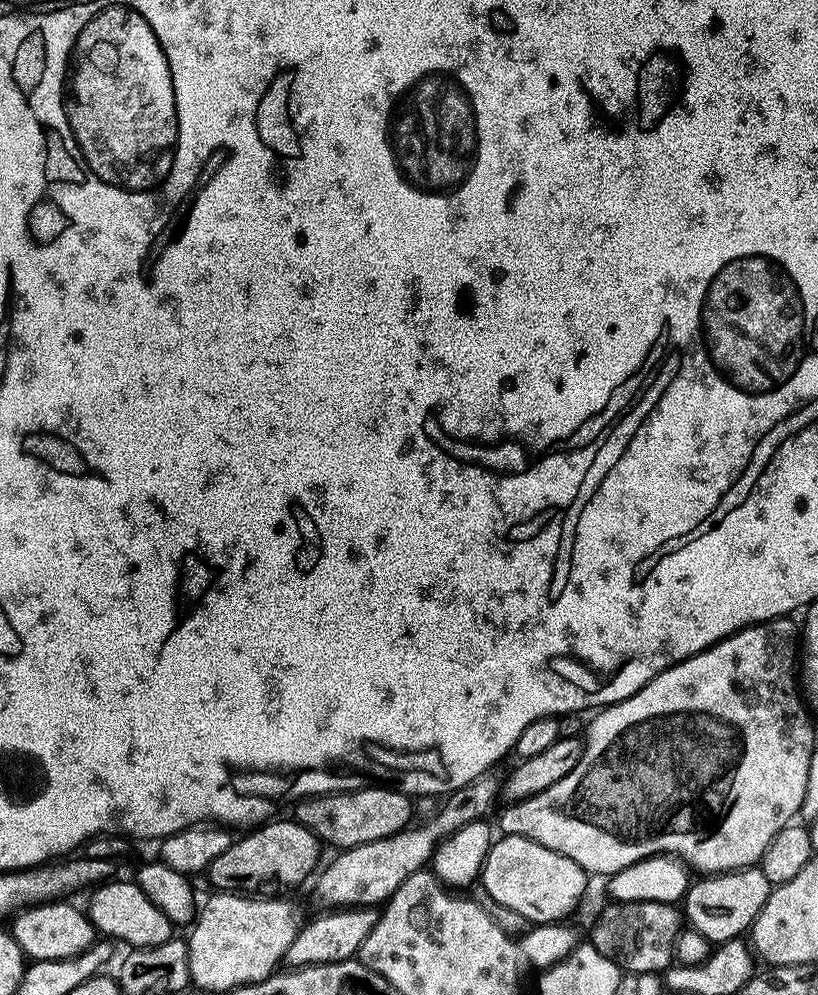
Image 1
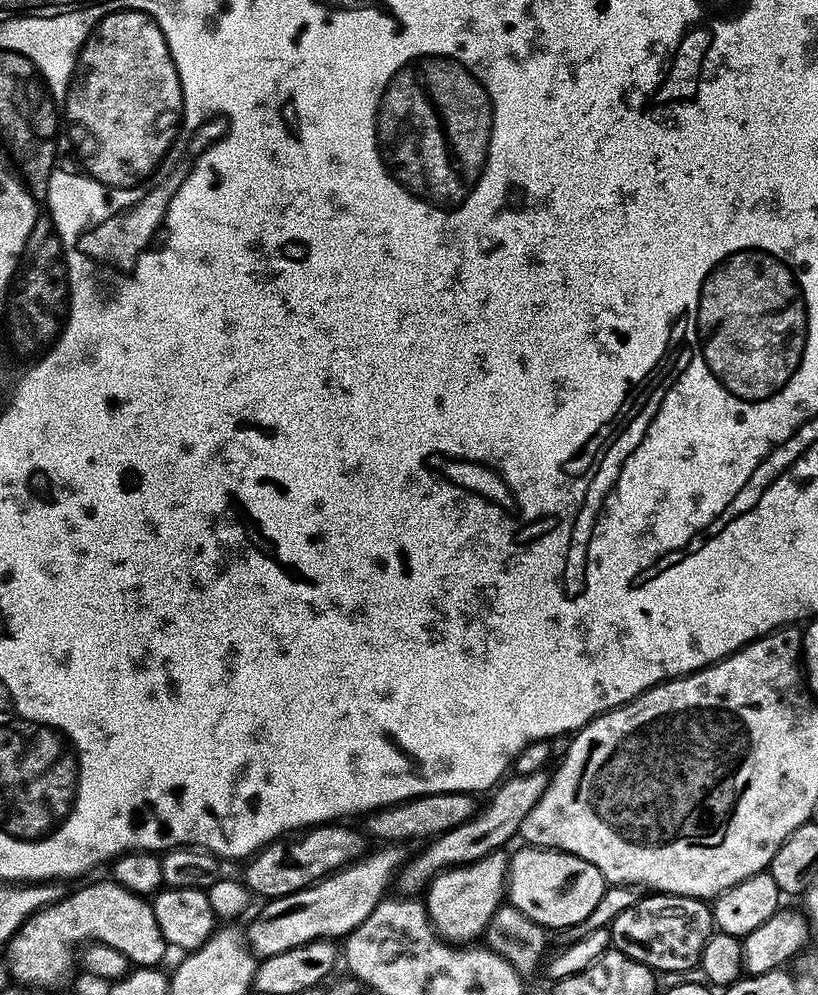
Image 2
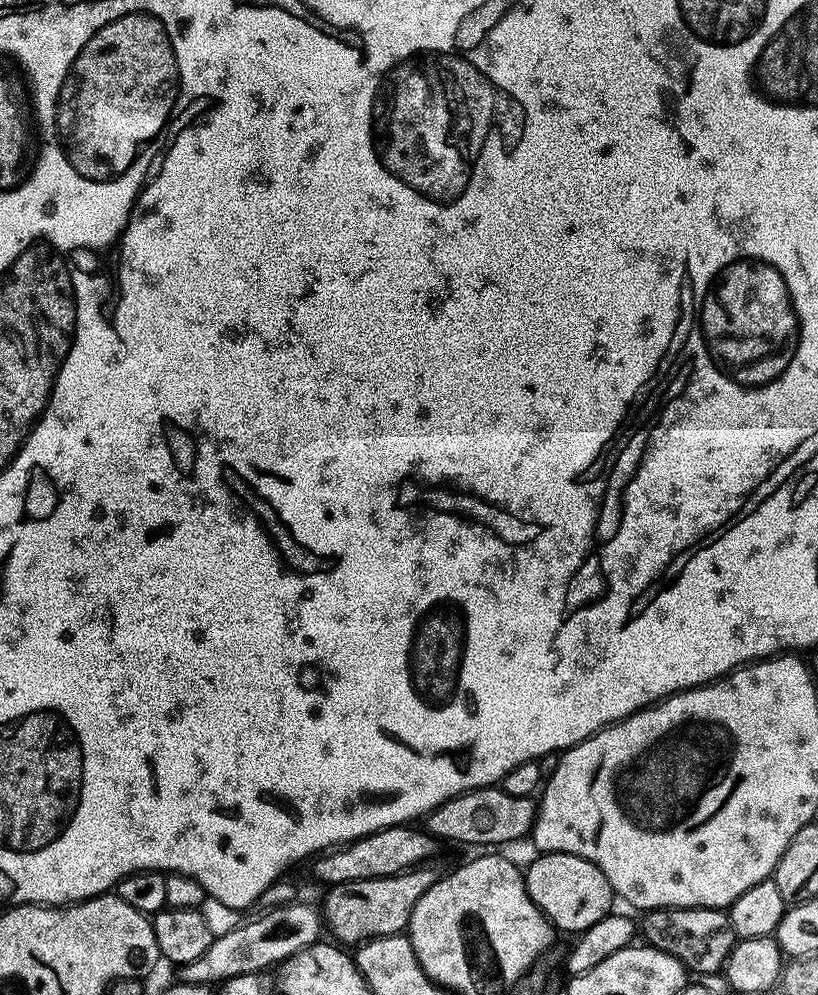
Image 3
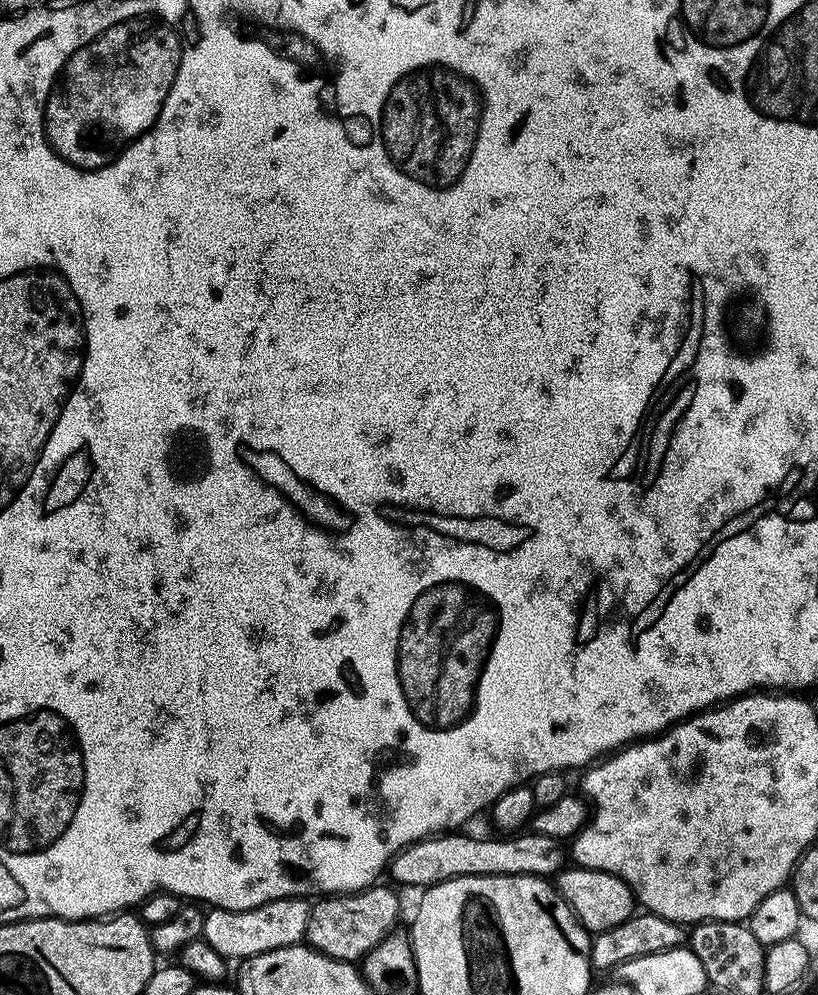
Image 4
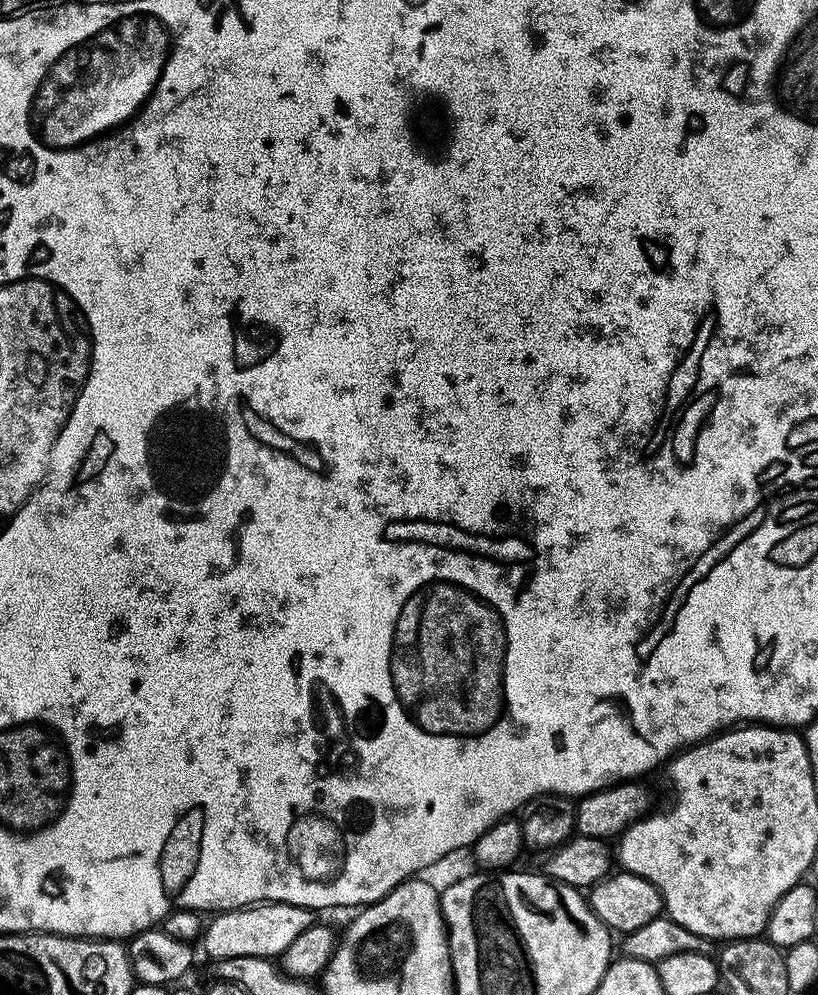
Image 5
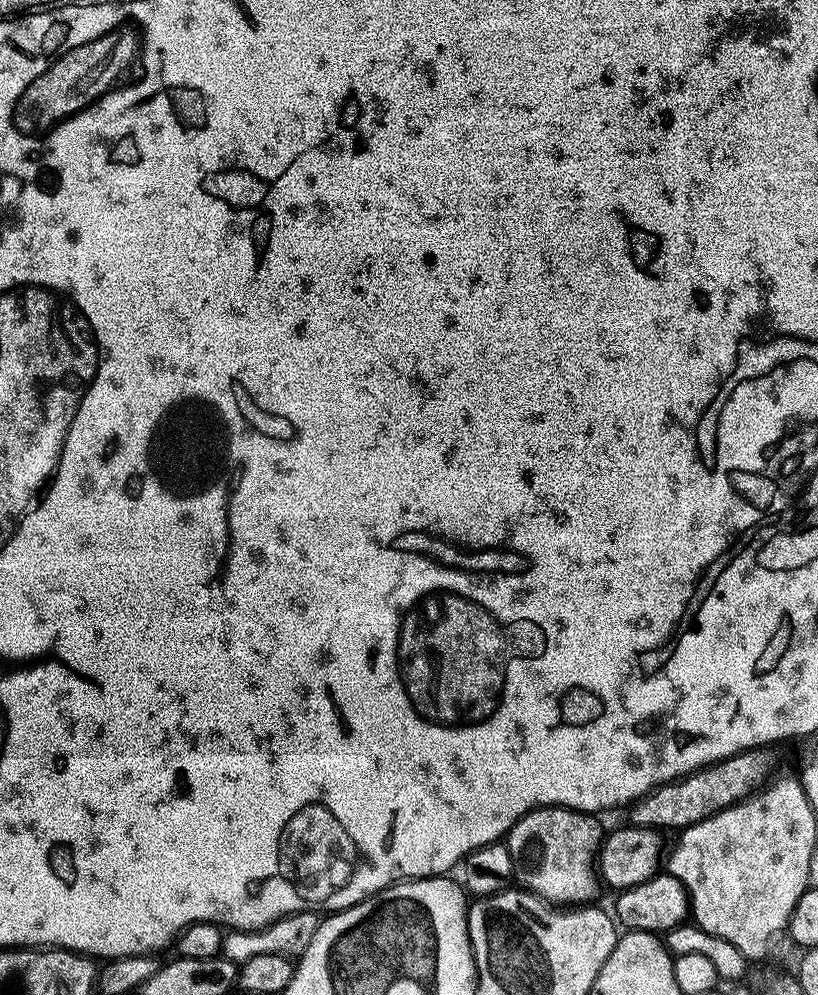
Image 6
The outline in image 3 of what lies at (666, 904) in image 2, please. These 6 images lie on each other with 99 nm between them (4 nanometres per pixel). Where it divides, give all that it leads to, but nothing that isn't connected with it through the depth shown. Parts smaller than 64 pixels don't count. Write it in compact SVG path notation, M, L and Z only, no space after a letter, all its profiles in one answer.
M674 908L649 912L643 917L642 934L651 947L669 952L674 958L684 963L689 973L708 976L711 972L718 973L725 961L738 943L737 937L731 931L716 932L716 924L727 925L729 913L715 908Z

